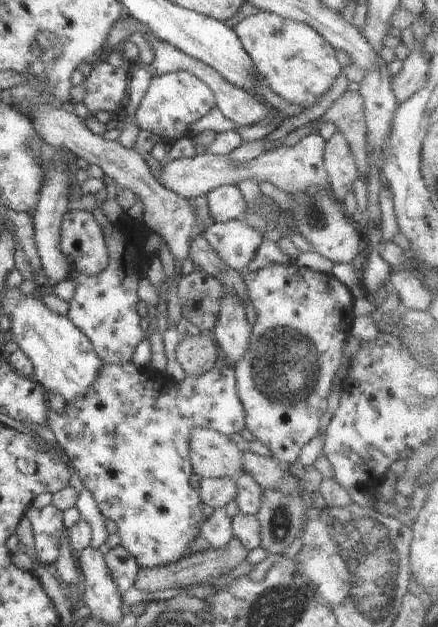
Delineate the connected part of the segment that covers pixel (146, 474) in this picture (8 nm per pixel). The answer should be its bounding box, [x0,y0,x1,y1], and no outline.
[45,362,245,569]

